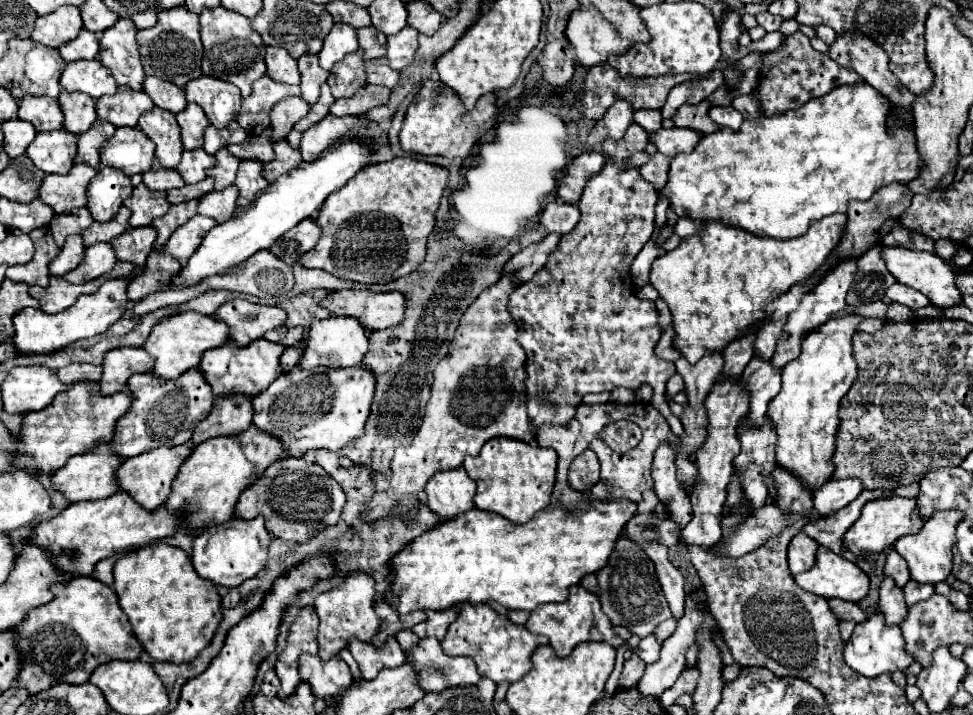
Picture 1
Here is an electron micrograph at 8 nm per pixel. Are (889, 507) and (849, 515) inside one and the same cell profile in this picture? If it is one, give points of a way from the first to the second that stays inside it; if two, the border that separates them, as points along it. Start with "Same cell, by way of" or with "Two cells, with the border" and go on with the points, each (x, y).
Two cells, with the border (843, 547), (844, 534), (854, 525), (854, 522), (858, 520), (862, 508), (872, 500), (887, 498), (892, 495)

